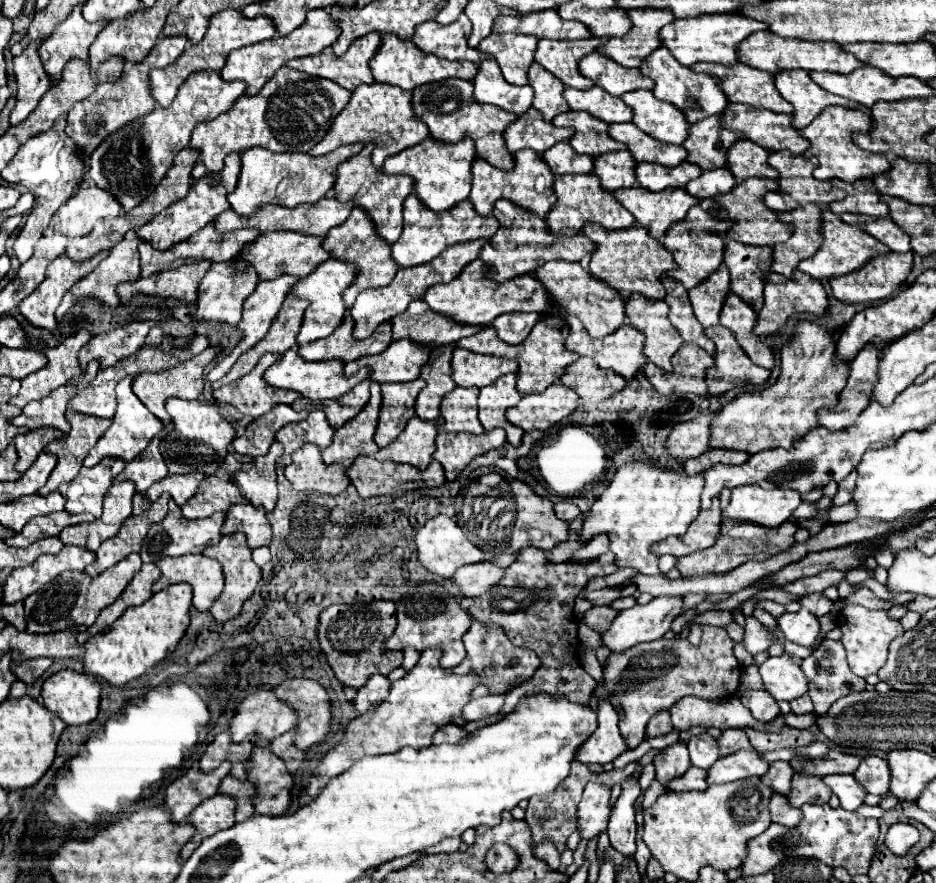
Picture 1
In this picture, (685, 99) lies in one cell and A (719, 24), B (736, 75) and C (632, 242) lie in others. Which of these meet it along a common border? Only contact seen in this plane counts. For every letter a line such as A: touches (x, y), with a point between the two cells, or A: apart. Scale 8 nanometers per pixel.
A: touches (673, 57)
B: touches (712, 77)
C: apart

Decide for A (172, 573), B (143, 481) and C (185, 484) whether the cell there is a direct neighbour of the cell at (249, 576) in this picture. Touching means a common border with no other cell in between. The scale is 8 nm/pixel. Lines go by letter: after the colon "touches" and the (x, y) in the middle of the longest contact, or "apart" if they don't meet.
A: touches (222, 573)
B: apart
C: apart

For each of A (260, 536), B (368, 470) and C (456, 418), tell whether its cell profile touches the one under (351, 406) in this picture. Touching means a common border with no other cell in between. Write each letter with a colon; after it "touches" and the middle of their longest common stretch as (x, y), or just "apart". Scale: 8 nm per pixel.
A: apart
B: apart
C: apart

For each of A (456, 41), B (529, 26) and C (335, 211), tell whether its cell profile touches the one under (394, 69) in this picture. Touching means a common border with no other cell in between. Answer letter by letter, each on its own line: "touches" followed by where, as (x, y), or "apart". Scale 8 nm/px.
A: touches (440, 56)
B: apart
C: apart

